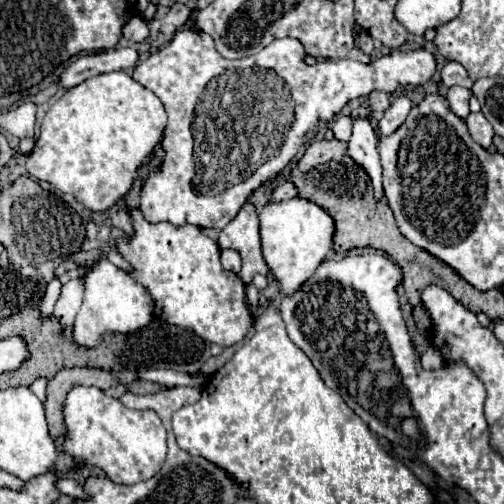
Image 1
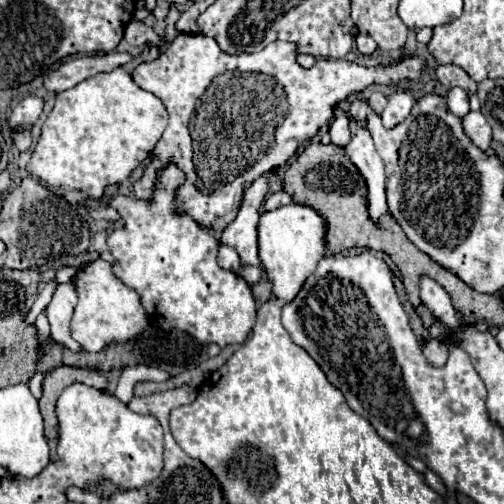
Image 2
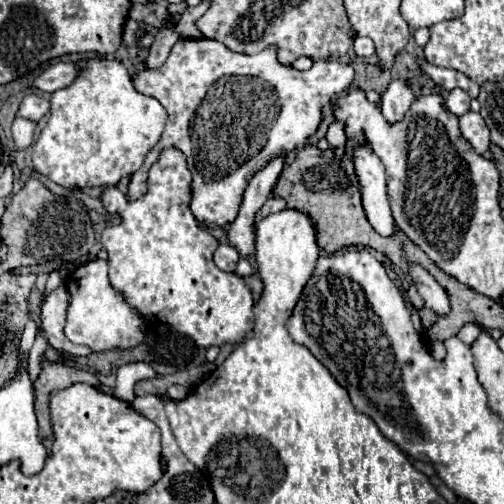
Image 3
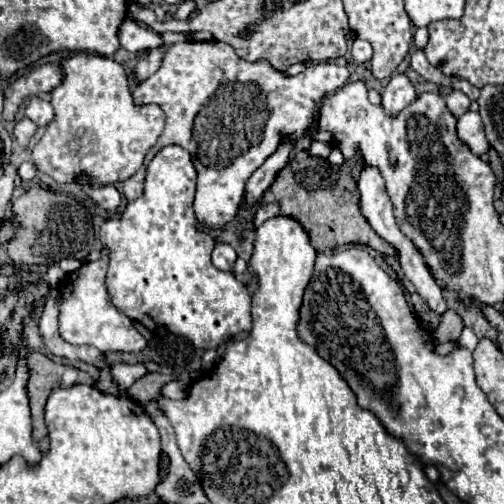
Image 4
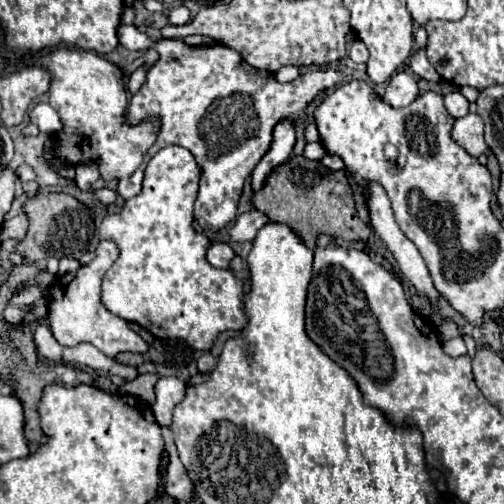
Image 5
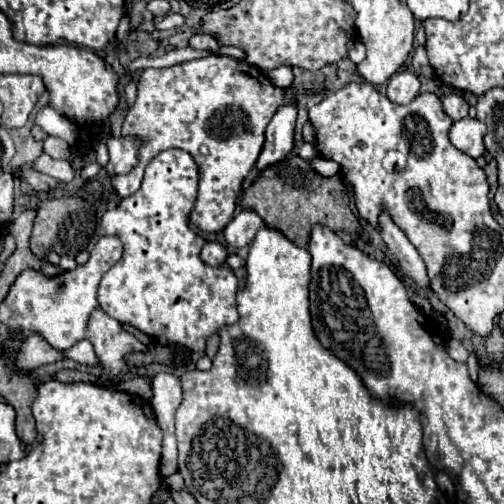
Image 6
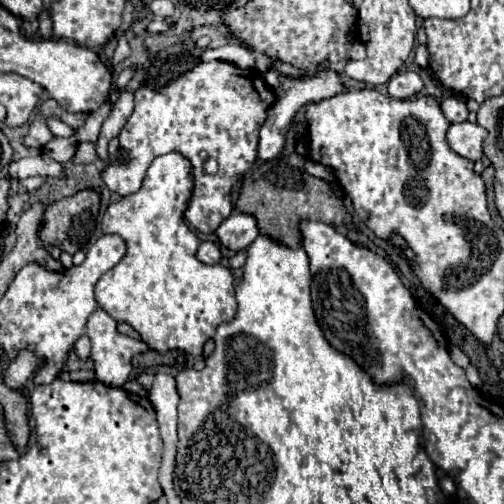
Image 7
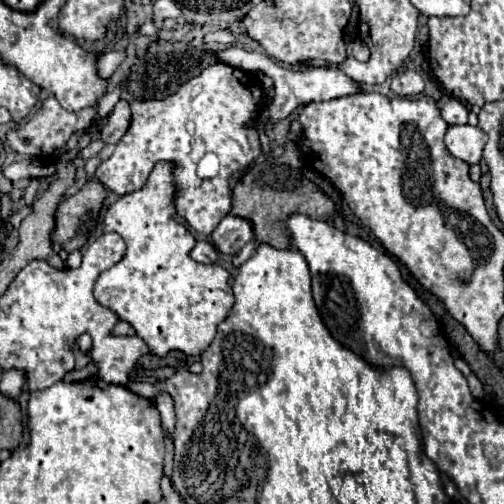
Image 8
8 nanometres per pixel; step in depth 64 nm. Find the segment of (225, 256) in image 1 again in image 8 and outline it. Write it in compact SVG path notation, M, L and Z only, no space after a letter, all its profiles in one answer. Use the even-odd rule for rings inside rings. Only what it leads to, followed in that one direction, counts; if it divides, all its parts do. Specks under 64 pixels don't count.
M196 242L196 246L190 252L190 258L202 264L212 264L218 258L218 252L210 242Z

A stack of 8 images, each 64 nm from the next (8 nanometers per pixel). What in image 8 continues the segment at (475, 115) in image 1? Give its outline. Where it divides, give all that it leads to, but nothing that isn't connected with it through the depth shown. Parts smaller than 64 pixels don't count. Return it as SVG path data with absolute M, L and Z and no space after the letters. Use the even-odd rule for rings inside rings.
M464 124L464 126L450 126L444 142L446 142L448 152L454 158L464 160L466 164L472 166L472 164L480 162L484 144L488 142L488 136L484 140L484 132L480 128Z

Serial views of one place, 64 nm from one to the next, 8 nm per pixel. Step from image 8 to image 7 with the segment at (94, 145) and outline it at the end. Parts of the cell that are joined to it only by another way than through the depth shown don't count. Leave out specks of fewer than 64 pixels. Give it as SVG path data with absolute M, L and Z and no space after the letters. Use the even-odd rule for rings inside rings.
M82 143L78 146L73 160L81 164L92 163L97 158L96 148L93 143Z

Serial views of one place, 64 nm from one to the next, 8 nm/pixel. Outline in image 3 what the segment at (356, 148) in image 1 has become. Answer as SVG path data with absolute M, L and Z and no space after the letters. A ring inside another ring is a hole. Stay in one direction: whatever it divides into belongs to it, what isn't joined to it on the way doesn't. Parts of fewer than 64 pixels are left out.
M362 146L356 150L354 166L356 166L356 176L360 180L362 206L368 222L380 236L394 236L396 224L386 196L386 178L384 178L382 162L368 146Z

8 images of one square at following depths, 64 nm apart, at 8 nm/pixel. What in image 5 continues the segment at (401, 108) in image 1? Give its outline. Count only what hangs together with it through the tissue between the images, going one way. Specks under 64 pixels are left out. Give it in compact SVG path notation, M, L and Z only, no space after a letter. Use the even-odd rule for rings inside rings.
M396 72L388 82L384 100L394 108L404 108L412 104L416 96L418 96L416 78L410 72Z

